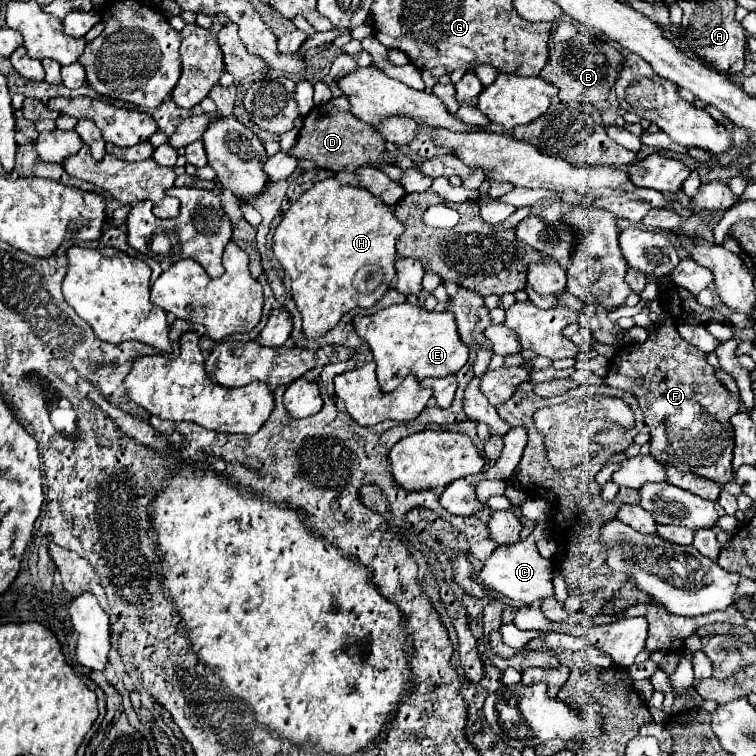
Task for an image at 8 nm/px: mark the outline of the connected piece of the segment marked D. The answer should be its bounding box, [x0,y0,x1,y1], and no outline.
[289,96,391,174]

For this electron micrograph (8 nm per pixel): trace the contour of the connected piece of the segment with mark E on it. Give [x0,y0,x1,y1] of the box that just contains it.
[353,304,469,392]

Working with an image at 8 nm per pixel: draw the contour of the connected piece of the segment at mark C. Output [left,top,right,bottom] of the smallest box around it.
[479,540,553,604]

